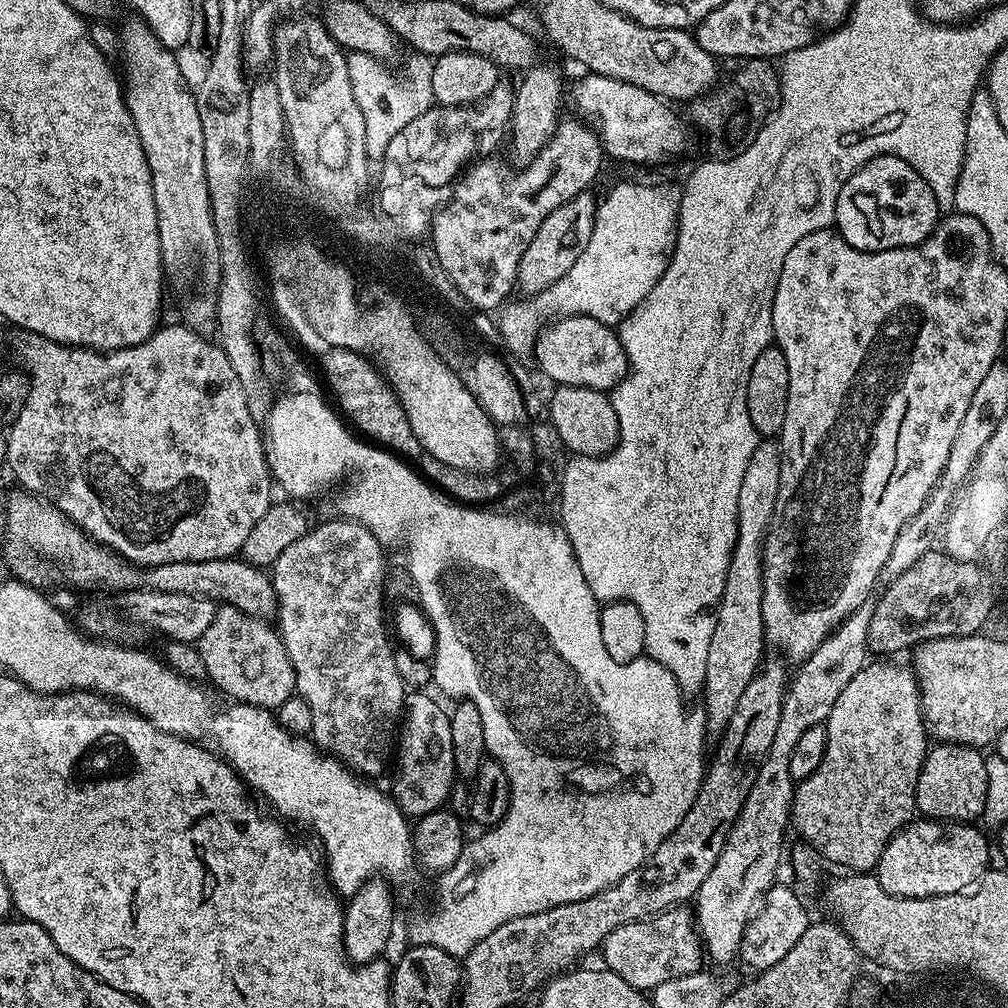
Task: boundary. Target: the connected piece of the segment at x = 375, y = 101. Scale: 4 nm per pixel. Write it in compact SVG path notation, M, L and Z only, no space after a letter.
M349 51L347 57L350 86L366 122L366 154L369 161L380 162L383 161L386 146L390 146L394 134L398 134L402 126L414 122L418 114L433 107L430 60L425 55L413 55L413 60L408 64L408 80L399 80L390 69L383 68L385 65L379 59L370 54Z

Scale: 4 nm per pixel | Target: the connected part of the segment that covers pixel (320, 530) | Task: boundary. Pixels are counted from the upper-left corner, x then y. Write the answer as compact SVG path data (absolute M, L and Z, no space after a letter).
M335 519L328 520L325 524L318 525L317 528L316 525L309 527L308 533L298 538L298 542L286 546L286 550L282 550L282 554L278 554L278 558L273 562L270 575L276 591L274 620L278 625L280 640L284 644L286 654L294 666L296 692L302 698L306 698L310 706L310 714L314 714L314 726L310 733L312 743L317 749L327 752L329 756L335 756L345 768L351 768L361 777L376 778L372 776L382 775L384 767L387 764L389 767L394 756L394 741L397 739L398 725L402 720L406 687L402 678L399 677L397 667L394 666L394 644L392 640L392 644L388 641L389 629L384 629L384 552L380 549L383 548L381 541L376 540L374 534L370 534L370 530L366 530L366 526L362 526L356 520Z

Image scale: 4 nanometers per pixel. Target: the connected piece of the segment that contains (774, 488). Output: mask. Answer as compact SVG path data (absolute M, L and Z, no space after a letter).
M761 439L754 454L750 454L750 462L746 462L746 474L742 474L742 490L738 490L736 545L726 574L726 586L716 609L716 625L710 638L710 651L706 654L706 674L702 689L704 718L709 733L712 734L724 731L730 722L730 714L734 714L734 706L738 706L738 698L742 698L742 693L756 677L756 671L766 656L760 554L778 496L778 478L782 472L780 454L780 446L775 439Z

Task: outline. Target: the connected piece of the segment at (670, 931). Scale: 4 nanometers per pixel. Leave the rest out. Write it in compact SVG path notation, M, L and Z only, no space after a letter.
M677 906L657 916L649 916L647 920L635 920L618 926L603 942L603 967L641 990L651 990L662 982L700 970L702 941L694 927L693 913L686 909Z

